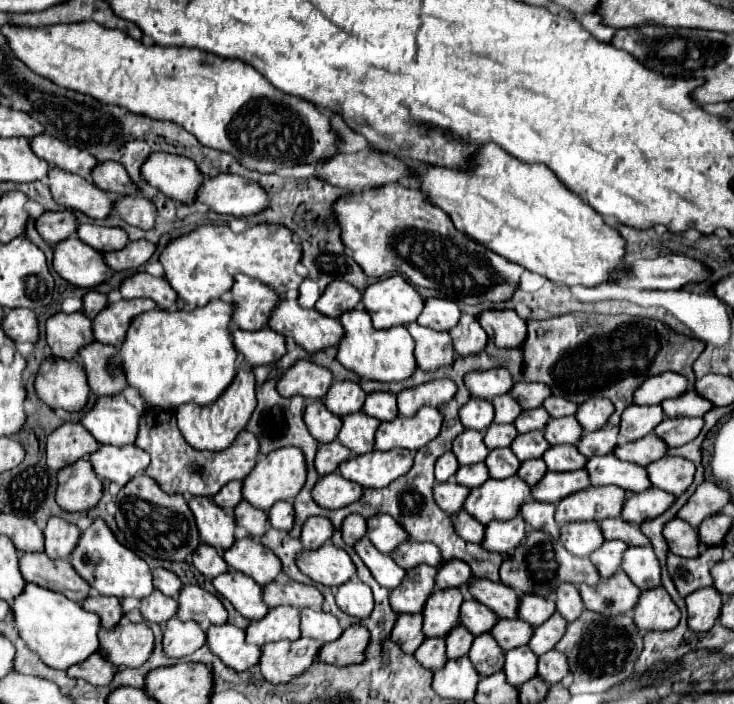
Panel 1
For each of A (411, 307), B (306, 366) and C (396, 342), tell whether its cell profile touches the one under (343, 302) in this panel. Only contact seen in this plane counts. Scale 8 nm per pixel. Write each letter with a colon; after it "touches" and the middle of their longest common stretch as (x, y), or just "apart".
A: touches (361, 298)
B: apart
C: touches (348, 310)

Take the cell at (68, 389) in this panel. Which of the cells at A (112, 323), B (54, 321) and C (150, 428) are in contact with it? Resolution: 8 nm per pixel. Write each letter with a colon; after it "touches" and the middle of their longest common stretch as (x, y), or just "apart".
A: apart
B: touches (63, 357)
C: apart

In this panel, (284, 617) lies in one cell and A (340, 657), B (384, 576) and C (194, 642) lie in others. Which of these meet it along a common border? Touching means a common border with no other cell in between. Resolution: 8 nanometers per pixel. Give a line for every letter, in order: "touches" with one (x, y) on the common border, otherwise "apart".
A: apart
B: apart
C: apart

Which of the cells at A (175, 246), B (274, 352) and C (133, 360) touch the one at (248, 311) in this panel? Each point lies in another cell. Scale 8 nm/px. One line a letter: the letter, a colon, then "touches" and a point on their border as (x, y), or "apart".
A: touches (256, 279)
B: touches (249, 329)
C: touches (231, 315)

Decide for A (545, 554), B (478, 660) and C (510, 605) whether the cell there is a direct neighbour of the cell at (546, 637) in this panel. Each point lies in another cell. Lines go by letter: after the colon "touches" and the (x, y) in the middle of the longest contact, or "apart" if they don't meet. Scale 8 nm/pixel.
A: apart
B: apart
C: apart

